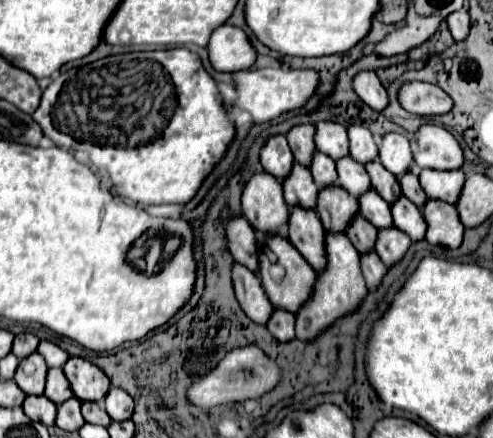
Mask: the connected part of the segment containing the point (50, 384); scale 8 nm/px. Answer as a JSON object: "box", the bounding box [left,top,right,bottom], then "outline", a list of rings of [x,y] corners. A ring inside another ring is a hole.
{"box":[43,368,73,406],"outline":[[[49,368],[49,374],[47,374],[47,386],[45,386],[45,392],[43,392],[51,402],[55,402],[57,406],[63,404],[67,398],[73,396],[71,392],[71,386],[69,386],[69,380],[65,378],[63,370],[61,368]]]}

